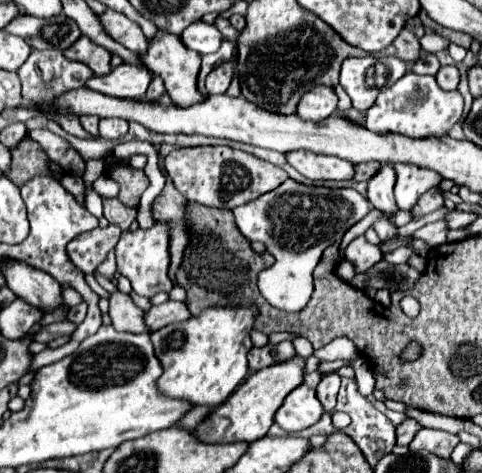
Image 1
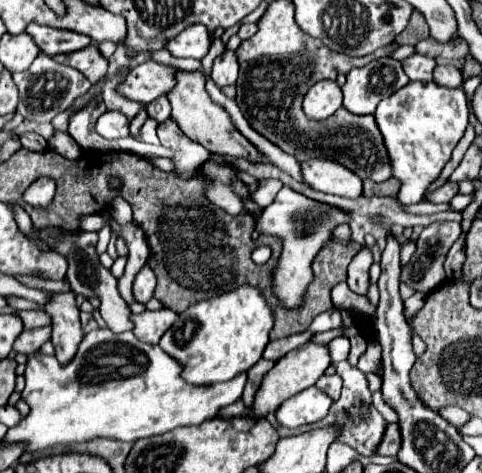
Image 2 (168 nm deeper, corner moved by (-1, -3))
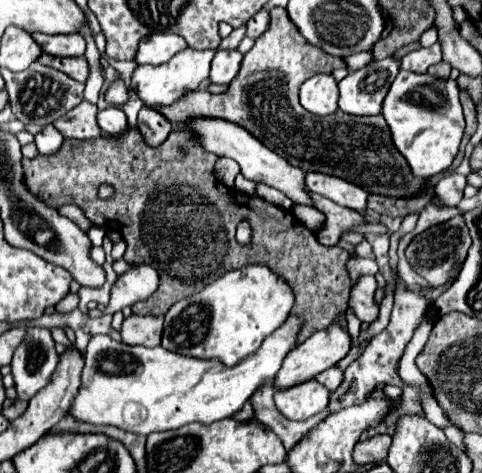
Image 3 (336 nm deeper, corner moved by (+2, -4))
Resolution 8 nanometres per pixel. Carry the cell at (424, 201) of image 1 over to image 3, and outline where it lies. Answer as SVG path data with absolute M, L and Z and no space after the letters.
M456 172L446 174L444 178L440 178L434 186L436 190L436 200L444 206L458 206L458 202L462 200L462 192L466 186L466 176L460 176Z

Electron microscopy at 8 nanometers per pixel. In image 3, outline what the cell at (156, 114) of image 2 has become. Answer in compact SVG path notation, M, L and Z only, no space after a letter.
M144 106L138 114L138 128L142 132L142 138L150 146L158 146L166 140L166 136L172 130L172 124L166 116L162 116L156 108Z

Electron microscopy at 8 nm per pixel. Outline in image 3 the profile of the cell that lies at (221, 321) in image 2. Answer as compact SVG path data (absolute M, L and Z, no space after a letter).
M244 266L226 272L202 292L176 302L164 320L162 346L192 358L218 358L230 368L254 354L264 338L284 324L292 304L294 294L290 286L280 276L270 272L268 266Z

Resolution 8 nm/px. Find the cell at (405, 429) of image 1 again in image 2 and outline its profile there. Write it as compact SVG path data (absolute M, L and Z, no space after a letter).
M387 425L387 431L383 433L383 443L379 443L379 455L395 455L401 447L401 433L399 433L399 425Z

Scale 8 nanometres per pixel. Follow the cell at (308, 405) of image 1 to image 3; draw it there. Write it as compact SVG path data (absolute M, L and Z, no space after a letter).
M316 380L296 384L288 390L276 392L274 402L276 408L288 418L288 420L308 420L316 414L320 414L328 406L330 392L318 384Z

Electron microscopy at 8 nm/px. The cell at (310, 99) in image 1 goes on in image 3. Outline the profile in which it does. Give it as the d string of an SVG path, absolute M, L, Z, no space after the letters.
M316 74L300 88L300 104L314 116L334 114L338 108L338 86L332 74Z

